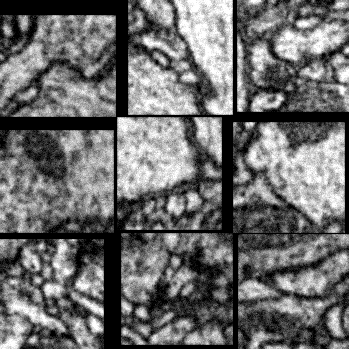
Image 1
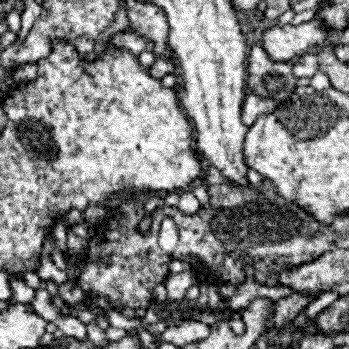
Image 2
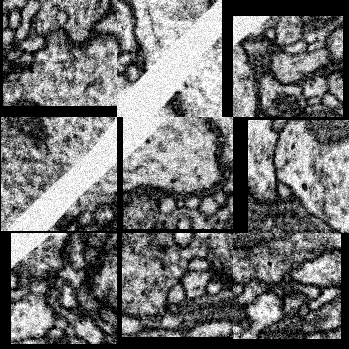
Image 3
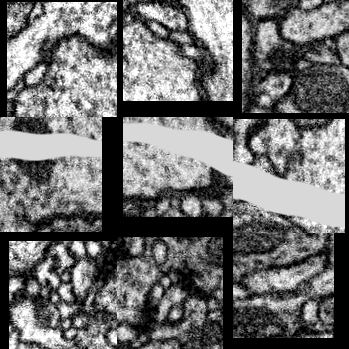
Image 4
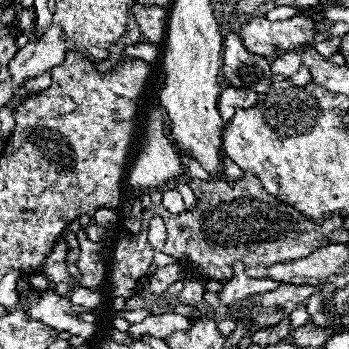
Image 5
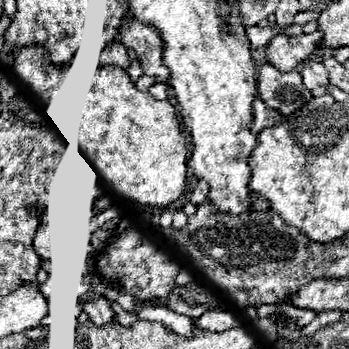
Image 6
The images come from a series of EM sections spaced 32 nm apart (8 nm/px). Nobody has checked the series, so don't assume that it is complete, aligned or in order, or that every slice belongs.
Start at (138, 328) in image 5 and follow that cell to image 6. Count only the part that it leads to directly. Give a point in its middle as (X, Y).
(212, 322)

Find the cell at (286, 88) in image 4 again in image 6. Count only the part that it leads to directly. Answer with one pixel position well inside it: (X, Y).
(264, 117)

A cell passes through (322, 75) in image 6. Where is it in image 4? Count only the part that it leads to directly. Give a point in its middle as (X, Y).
(320, 54)

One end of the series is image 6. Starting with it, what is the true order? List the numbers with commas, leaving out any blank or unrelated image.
6, 3, 2, 5, 1, 4

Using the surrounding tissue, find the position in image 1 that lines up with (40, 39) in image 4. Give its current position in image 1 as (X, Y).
(29, 67)

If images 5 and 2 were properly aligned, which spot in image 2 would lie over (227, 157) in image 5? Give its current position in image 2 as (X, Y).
(247, 162)

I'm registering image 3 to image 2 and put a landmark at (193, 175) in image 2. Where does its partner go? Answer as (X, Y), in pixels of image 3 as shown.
(216, 182)

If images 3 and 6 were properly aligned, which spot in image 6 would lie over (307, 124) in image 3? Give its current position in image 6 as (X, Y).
(290, 130)

